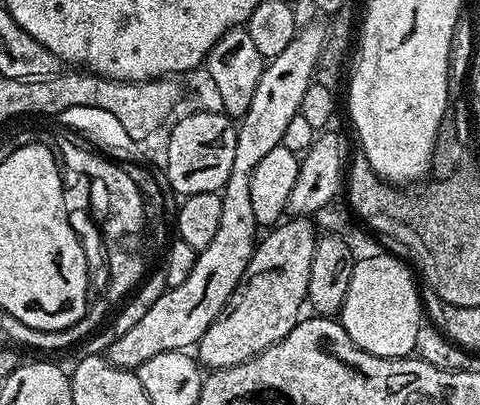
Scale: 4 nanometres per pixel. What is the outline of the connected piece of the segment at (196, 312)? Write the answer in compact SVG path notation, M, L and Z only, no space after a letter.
M313 22L297 29L292 42L288 42L288 46L284 46L284 50L280 50L280 54L276 54L262 71L260 82L256 82L256 94L252 94L252 106L248 106L248 110L240 117L240 123L237 125L236 158L232 158L232 174L228 174L228 182L221 191L220 230L216 230L216 238L212 238L212 242L208 242L208 246L195 255L192 274L188 274L188 278L184 278L184 282L180 282L180 286L167 288L166 292L153 303L148 314L145 314L144 318L137 322L132 330L125 331L124 334L111 339L110 349L105 349L104 355L116 367L137 370L144 362L156 358L156 354L164 354L168 350L181 352L193 349L197 345L198 339L208 330L208 326L212 326L212 322L216 322L216 318L226 309L226 303L236 290L260 236L260 226L256 222L256 214L252 214L250 175L254 167L271 150L280 147L288 124L301 113L304 90L308 90L308 86L315 79L318 59L326 41L327 25L320 23Z

